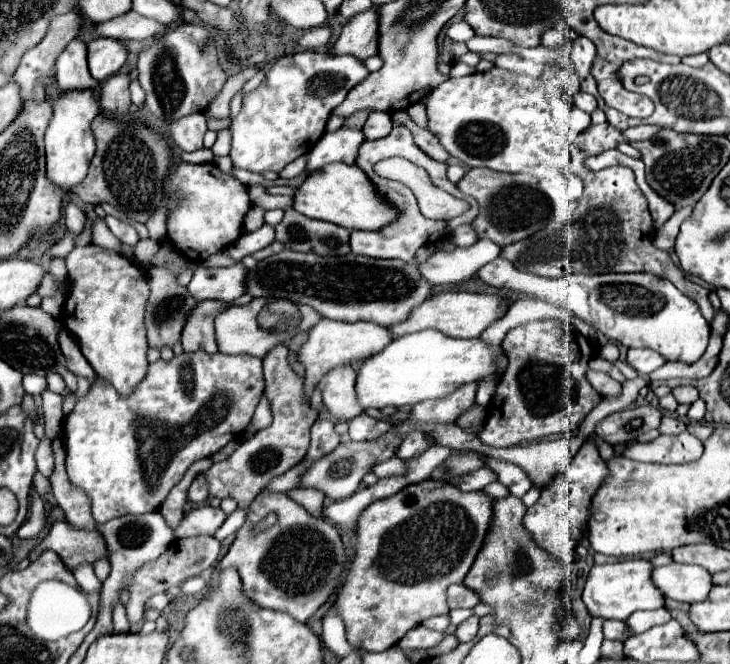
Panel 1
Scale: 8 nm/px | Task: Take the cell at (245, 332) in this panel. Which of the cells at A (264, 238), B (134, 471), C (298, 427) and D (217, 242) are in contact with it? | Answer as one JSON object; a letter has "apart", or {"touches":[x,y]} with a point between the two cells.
{"A":"apart","B":{"touches":[240,353]},"C":{"touches":[273,348]},"D":"apart"}

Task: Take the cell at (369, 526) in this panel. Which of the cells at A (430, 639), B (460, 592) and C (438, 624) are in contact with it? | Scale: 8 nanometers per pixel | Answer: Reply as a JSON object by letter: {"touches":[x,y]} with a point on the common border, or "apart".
{"A":{"touches":[408,631]},"B":{"touches":[446,593]},"C":{"touches":[435,615]}}

